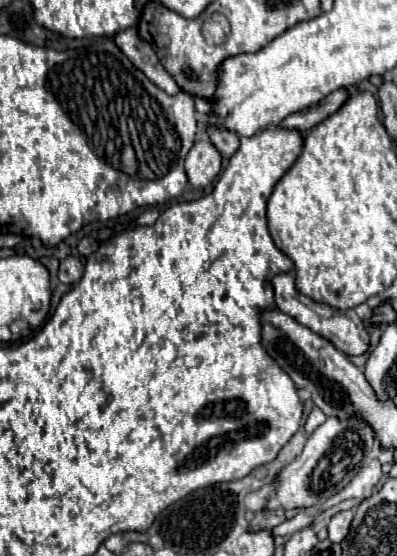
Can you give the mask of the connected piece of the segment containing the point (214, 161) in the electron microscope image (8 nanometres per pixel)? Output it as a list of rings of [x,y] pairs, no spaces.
[[[200,136],[186,156],[186,176],[194,190],[204,190],[220,172],[222,158],[206,136]]]

